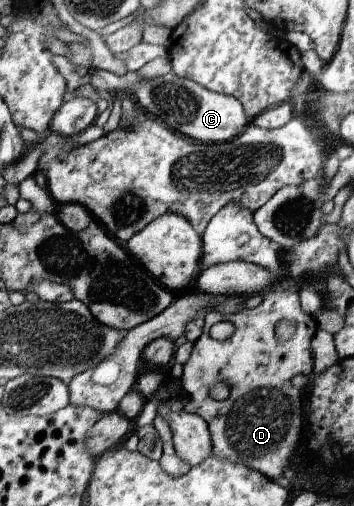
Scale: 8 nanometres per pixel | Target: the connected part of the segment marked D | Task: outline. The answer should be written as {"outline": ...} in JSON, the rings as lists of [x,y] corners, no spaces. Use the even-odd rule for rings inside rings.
{"outline":[[[289,290],[271,291],[262,294],[262,297],[262,303],[254,309],[245,308],[227,314],[215,310],[207,313],[202,335],[193,343],[192,353],[183,365],[181,381],[186,405],[182,410],[204,419],[211,434],[213,451],[218,457],[228,457],[236,463],[246,463],[250,469],[256,469],[262,475],[278,482],[278,479],[284,476],[284,469],[293,464],[294,443],[300,443],[300,435],[306,433],[307,413],[302,407],[301,389],[294,387],[292,379],[296,375],[308,376],[313,373],[311,343],[318,326],[315,316],[302,312],[298,293]],[[218,321],[230,321],[236,327],[234,335],[228,339],[214,339],[209,329]],[[280,321],[296,323],[294,335],[286,341],[276,339],[276,325]],[[222,381],[230,385],[230,395],[226,401],[214,401],[210,397],[210,387]]]}

